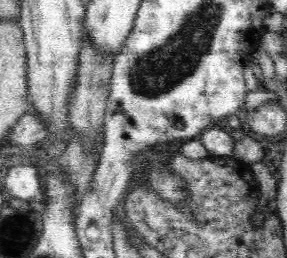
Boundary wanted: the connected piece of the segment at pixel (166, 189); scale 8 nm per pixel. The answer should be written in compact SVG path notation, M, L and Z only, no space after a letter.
M189 140L164 141L163 143L154 143L142 147L134 156L134 160L128 160L125 166L128 166L129 182L128 193L136 190L137 187L144 187L154 195L159 196L163 202L170 202L174 205L183 204L184 200L190 198L191 186L183 176L176 173L172 169L170 163L176 156L182 154L184 144L188 144Z

